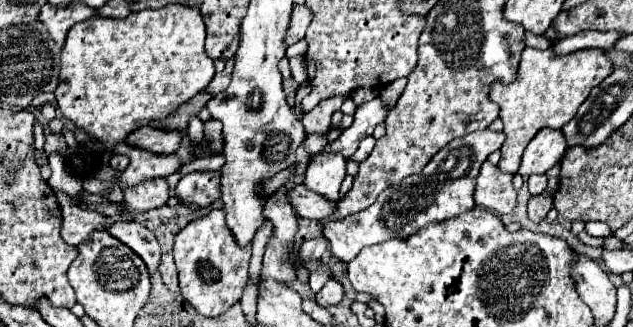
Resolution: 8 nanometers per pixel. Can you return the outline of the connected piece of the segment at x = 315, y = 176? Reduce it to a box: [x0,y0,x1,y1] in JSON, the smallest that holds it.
[304,155,346,201]

